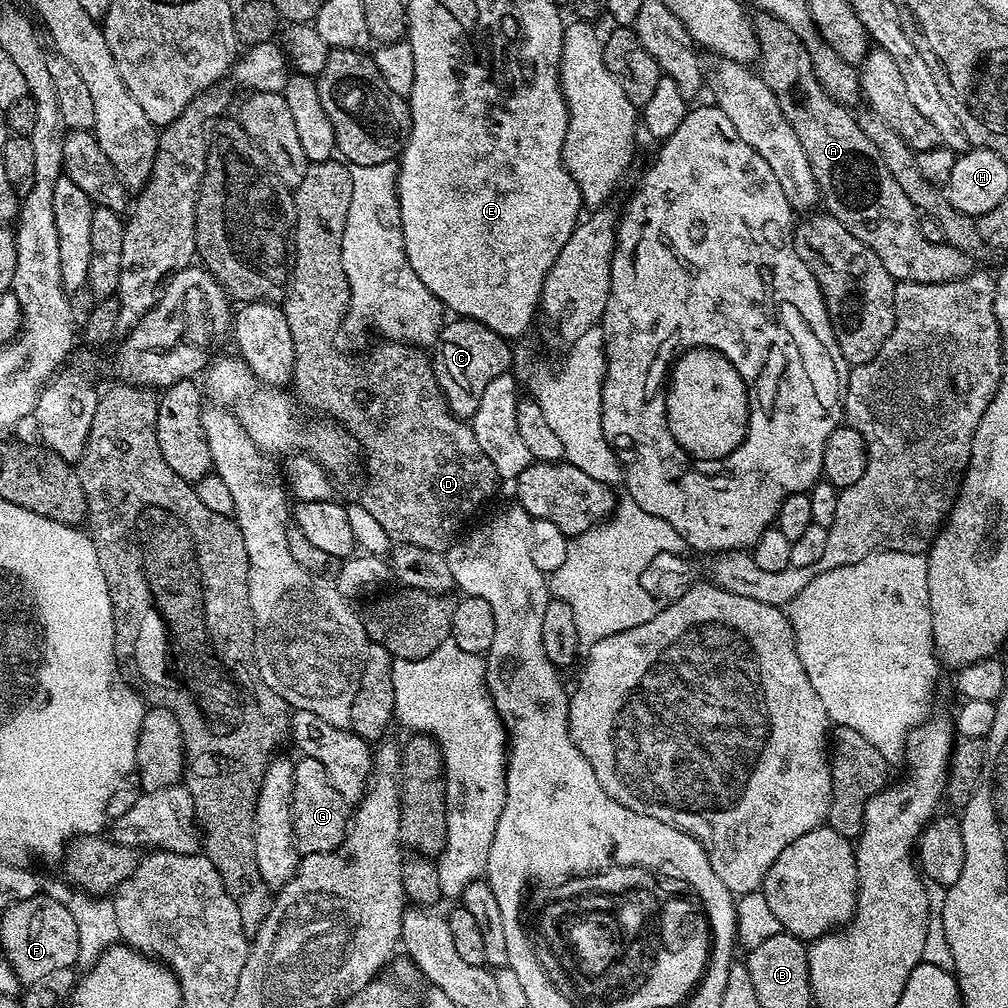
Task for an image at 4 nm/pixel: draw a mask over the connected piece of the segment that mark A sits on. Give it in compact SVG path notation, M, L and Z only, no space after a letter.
M757 11L755 15L751 22L760 43L759 75L770 86L774 98L778 98L786 122L790 122L794 134L798 134L798 142L802 142L802 150L806 150L806 158L810 158L810 170L814 170L820 187L823 207L828 207L827 215L842 222L858 242L874 250L897 282L937 284L970 275L974 271L971 256L943 242L931 244L923 237L920 213L910 198L902 194L902 186L898 186L894 174L886 170L882 154L878 154L874 142L860 129L859 119L826 94L814 74L810 54L795 30L769 12Z

